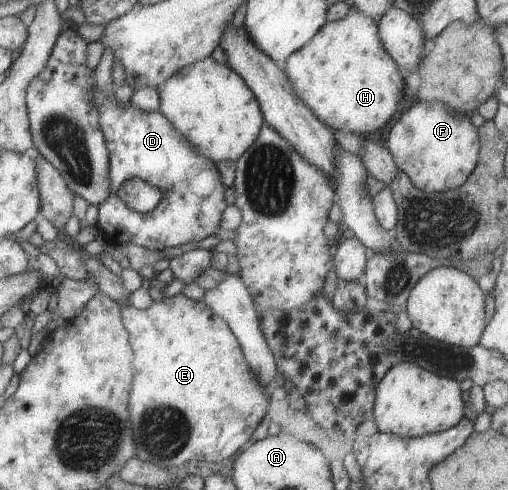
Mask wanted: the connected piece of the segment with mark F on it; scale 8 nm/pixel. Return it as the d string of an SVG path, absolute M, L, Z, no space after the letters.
M415 101L390 131L386 146L396 168L422 192L432 194L454 190L466 182L476 166L479 153L477 128L470 123L470 115L446 106L440 101Z

